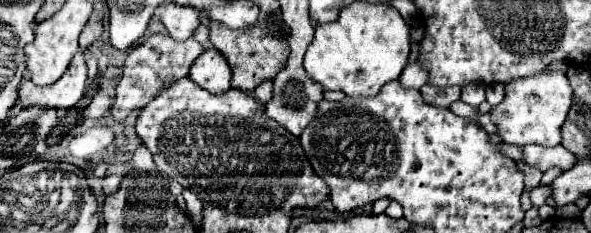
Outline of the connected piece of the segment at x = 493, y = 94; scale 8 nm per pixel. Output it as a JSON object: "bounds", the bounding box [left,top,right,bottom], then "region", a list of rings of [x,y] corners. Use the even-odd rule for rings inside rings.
{"bounds":[486,84,504,106],"region":[[[502,84],[486,86],[486,100],[490,102],[490,106],[500,104],[500,100],[504,100],[504,86]]]}

